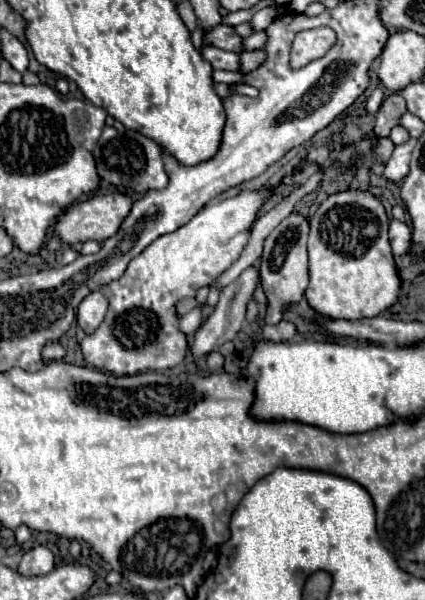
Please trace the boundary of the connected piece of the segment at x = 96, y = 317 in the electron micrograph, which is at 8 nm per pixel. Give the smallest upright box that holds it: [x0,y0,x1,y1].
[78,290,108,334]

